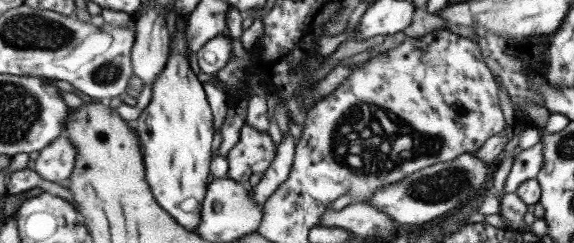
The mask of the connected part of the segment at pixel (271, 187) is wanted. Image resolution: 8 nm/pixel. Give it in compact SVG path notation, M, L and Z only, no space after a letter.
M291 134L282 135L276 155L264 173L263 180L250 190L251 197L259 205L264 204L278 190L280 184L289 179L288 175L292 169L294 153L295 139Z

